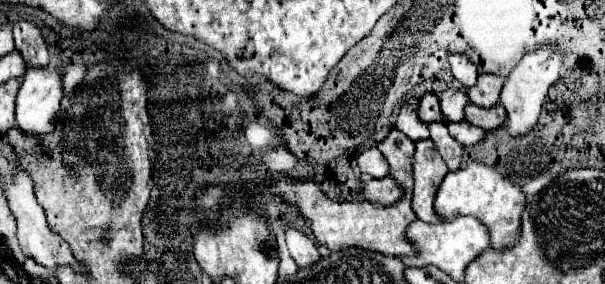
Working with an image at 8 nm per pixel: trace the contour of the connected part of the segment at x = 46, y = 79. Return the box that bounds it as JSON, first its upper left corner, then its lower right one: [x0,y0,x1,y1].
[17,69,63,133]

